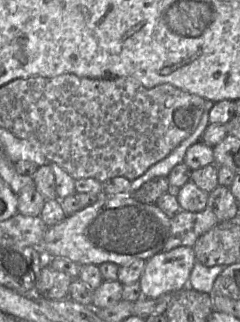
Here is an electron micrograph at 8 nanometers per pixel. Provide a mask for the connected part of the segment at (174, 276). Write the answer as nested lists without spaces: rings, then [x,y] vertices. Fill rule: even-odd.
[[[180,246],[153,255],[146,260],[139,280],[142,296],[158,298],[182,291],[188,286],[195,262],[193,247]]]

